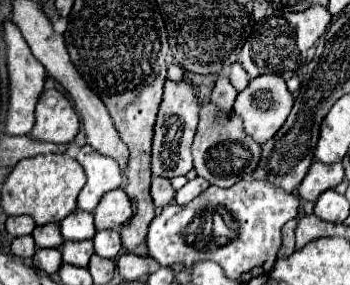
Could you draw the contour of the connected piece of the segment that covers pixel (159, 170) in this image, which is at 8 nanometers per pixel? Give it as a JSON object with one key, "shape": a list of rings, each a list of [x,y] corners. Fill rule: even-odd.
{"shape":[[[180,80],[164,82],[164,96],[154,124],[154,142],[152,142],[152,176],[174,178],[184,176],[192,170],[192,140],[198,124],[198,98],[194,86]]]}

